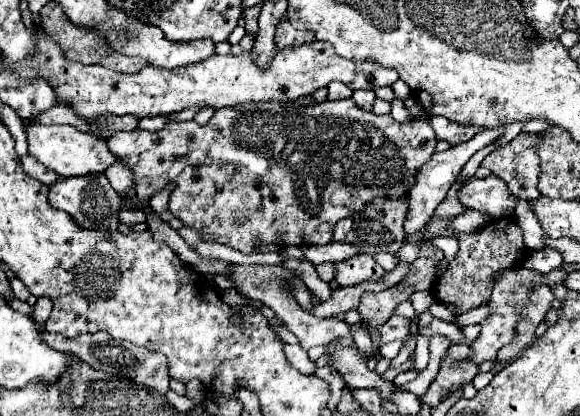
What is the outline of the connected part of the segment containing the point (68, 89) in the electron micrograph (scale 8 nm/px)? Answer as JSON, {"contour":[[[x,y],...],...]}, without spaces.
{"contour":[[[37,31],[37,37],[39,57],[35,57],[31,65],[23,65],[23,75],[35,77],[35,73],[39,73],[39,77],[47,81],[55,77],[55,85],[59,85],[59,93],[55,93],[57,101],[59,97],[63,97],[63,101],[71,101],[73,111],[89,121],[103,115],[135,115],[137,119],[159,117],[187,107],[201,107],[205,103],[221,109],[249,101],[289,101],[301,95],[311,95],[315,89],[327,87],[331,81],[343,81],[353,91],[373,91],[383,85],[393,85],[399,79],[393,69],[385,69],[369,61],[347,61],[339,57],[325,41],[275,49],[273,59],[265,69],[255,65],[257,57],[253,57],[253,51],[243,51],[241,55],[211,55],[201,63],[171,71],[147,65],[139,73],[125,75],[103,65],[83,65],[79,61],[71,61],[65,51],[57,43],[47,41],[43,33]]]}

